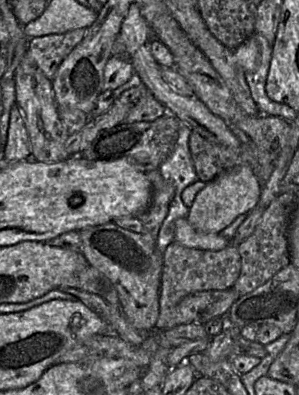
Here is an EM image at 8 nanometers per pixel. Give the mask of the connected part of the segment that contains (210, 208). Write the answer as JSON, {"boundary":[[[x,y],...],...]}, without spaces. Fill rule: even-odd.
{"boundary":[[[237,165],[205,184],[194,198],[186,219],[197,231],[219,233],[236,217],[249,213],[257,205],[260,193],[260,182],[252,168],[248,165]]]}

